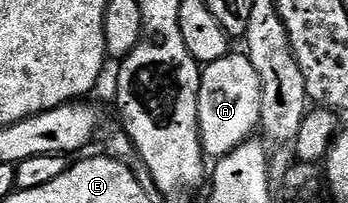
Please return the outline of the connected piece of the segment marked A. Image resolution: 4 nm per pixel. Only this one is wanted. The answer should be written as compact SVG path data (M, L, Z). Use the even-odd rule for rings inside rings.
M230 53L219 61L204 64L199 85L199 129L201 130L201 144L206 156L210 160L222 159L229 155L239 145L254 138L255 132L261 125L261 82L259 73L255 73L255 65L251 65L248 54Z

